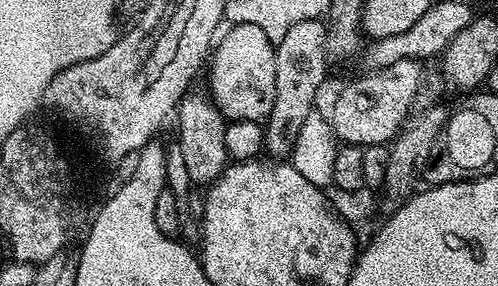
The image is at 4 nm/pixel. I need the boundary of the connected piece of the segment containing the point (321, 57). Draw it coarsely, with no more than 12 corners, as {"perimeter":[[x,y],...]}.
{"perimeter":[[323,19],[275,45],[264,152],[288,158],[330,57]]}

